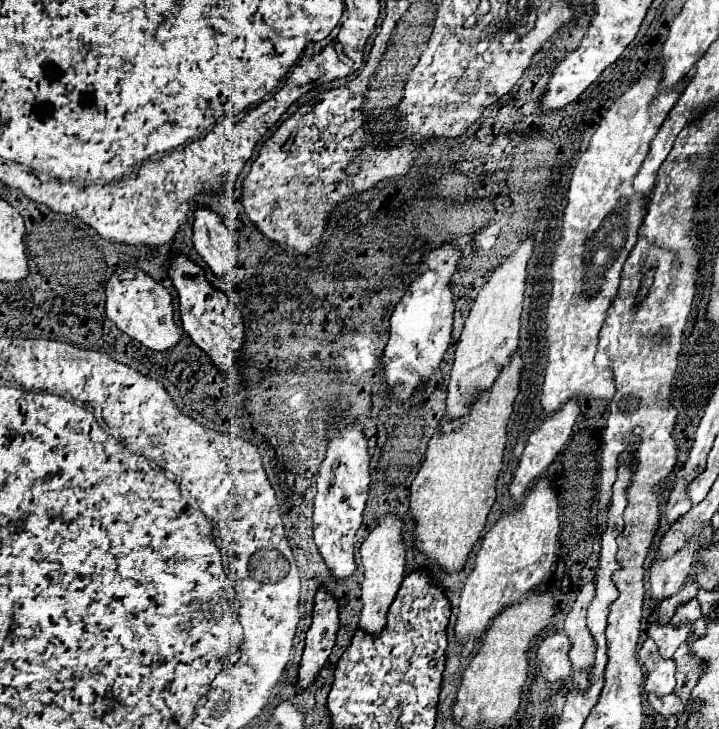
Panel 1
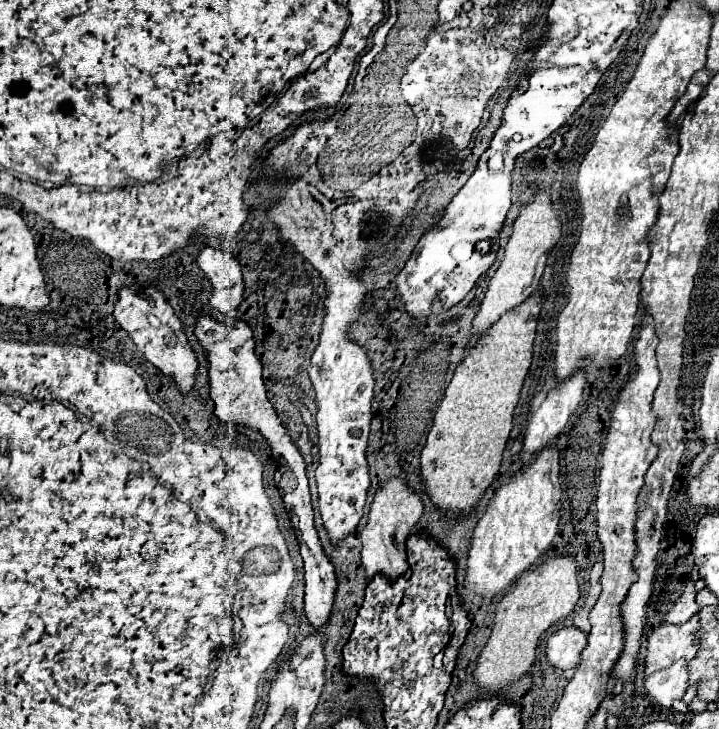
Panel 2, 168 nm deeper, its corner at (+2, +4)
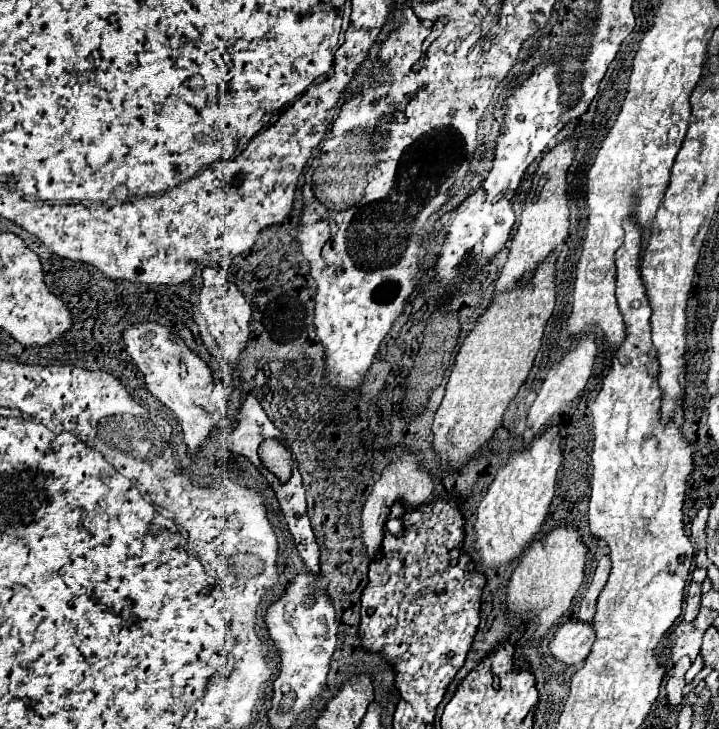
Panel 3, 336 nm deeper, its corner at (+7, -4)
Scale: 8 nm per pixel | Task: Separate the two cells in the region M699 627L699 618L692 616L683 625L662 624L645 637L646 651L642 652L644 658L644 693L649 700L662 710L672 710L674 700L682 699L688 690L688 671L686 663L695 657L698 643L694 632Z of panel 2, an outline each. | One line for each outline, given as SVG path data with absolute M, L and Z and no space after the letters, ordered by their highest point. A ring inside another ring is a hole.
M694 615L683 625L662 624L645 637L647 648L642 652L645 660L644 678L668 668L674 662L692 660L698 650L694 637L698 627L699 618Z
M686 661L674 662L663 670L648 676L644 683L644 693L649 700L662 710L672 710L674 700L682 699L688 690Z

